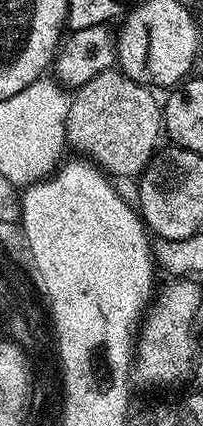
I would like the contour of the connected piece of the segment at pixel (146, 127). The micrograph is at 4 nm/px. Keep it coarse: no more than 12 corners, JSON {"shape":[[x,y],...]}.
{"shape":[[118,69],[74,92],[68,144],[108,176],[160,146],[161,103]]}

